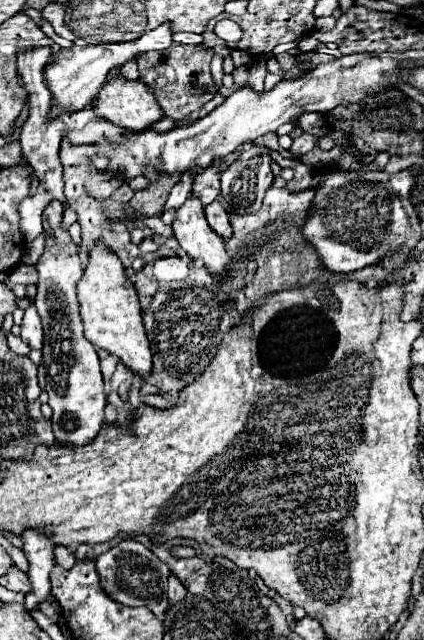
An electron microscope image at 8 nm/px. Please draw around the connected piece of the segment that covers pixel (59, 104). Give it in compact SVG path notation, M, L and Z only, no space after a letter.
M159 25L153 31L147 31L143 37L135 41L125 41L125 43L101 43L101 45L71 45L69 49L59 49L59 53L51 55L51 59L45 65L45 85L51 91L51 117L57 119L63 113L69 111L81 111L85 109L95 93L101 89L105 83L105 77L111 69L125 65L127 61L135 59L137 55L153 49L167 49L173 43L171 39L171 27L169 25Z

